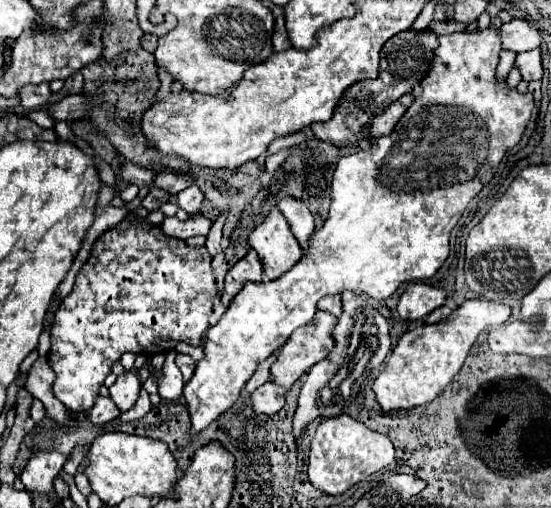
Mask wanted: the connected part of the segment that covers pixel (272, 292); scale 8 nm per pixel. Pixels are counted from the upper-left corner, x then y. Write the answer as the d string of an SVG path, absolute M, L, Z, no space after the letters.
M491 27L485 31L439 37L433 67L427 77L413 87L411 95L415 97L415 103L403 115L393 133L375 139L369 151L359 151L339 159L331 183L329 215L323 227L315 229L301 261L297 261L297 265L277 281L245 283L219 323L209 327L203 345L205 357L197 363L193 379L183 389L193 423L191 433L205 429L237 401L259 361L265 361L281 349L295 329L313 323L319 311L319 299L351 289L357 295L369 295L371 299L381 301L393 295L401 283L423 281L435 275L449 257L451 229L457 225L467 203L491 181L505 151L519 143L533 109L531 93L521 95L517 89L509 91L505 83L495 81L499 51L499 31Z

